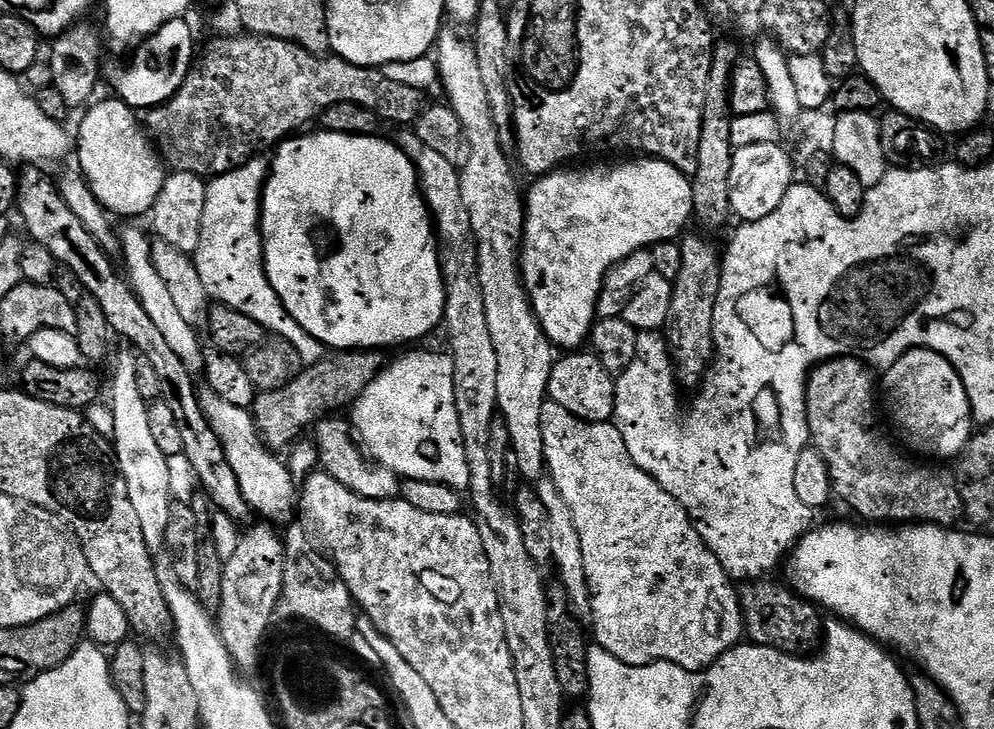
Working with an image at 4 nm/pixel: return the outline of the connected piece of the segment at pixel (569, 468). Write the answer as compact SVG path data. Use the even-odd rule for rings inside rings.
M545 402L542 406L542 442L547 475L554 482L554 486L558 486L562 498L566 500L566 506L570 506L570 514L574 516L574 527L578 530L578 542L582 544L582 562L586 566L586 582L592 599L591 635L594 640L596 635L595 643L610 654L614 654L614 658L635 668L665 660L682 666L688 672L704 671L718 658L722 658L732 648L737 647L745 639L744 615L740 609L740 593L737 585L732 577L724 573L724 568L716 555L700 540L696 525L686 509L654 477L643 472L634 462L634 458L630 458L626 442L622 442L622 434L615 423L591 424L572 416L570 410L562 410L562 406Z

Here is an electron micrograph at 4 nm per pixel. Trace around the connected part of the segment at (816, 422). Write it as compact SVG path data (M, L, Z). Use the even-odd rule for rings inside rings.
M841 356L839 360L828 360L824 364L817 364L815 368L809 371L809 374L808 374L808 385L806 386L806 418L808 419L808 438L809 438L811 447L815 448L818 454L822 454L822 462L826 462L826 470L830 474L830 482L832 483L832 490L833 490L835 499L837 501L840 499L842 503L849 504L849 506L852 507L853 510L856 511L857 514L860 515L862 519L864 519L864 522L871 522L873 525L876 525L876 526L907 526L909 524L938 524L941 526L955 525L957 523L955 520L958 518L961 519L961 517L964 516L964 507L962 506L962 498L958 494L958 486L956 485L955 475L953 475L953 473L949 471L949 469L947 472L947 470L944 469L947 467L944 467L944 466L932 466L936 468L927 468L927 466L924 464L915 464L914 461L907 460L907 458L903 456L903 454L905 455L905 453L901 451L899 447L897 447L898 449L896 449L895 446L892 445L891 442L888 441L886 437L884 437L883 430L879 428L880 420L878 417L876 417L876 396L878 400L878 384L877 384L877 381L876 381L876 384L874 381L872 381L871 374L873 375L873 373L870 371L869 365L863 364L861 360L855 360L855 358L852 356Z

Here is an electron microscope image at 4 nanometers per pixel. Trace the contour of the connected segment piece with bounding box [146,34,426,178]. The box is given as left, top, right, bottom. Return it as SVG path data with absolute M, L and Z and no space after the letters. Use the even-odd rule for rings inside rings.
M241 34L216 38L201 56L199 53L188 71L186 82L182 82L174 98L157 108L147 109L146 131L172 172L211 178L233 172L253 156L275 149L293 134L304 130L299 128L306 127L311 120L313 123L330 106L338 106L338 102L354 102L354 106L376 113L381 121L400 124L396 126L412 126L424 113L424 96L419 88L390 82L381 69L351 64L335 54L315 56L302 46L277 37Z

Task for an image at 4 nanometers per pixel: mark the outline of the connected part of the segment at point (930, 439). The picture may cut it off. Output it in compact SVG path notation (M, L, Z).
M912 348L894 366L890 366L883 373L882 396L888 399L888 412L892 415L892 424L896 427L898 435L904 439L905 449L913 448L924 456L933 456L933 461L948 462L955 461L963 453L968 441L974 435L974 417L970 398L966 394L966 386L962 386L962 378L958 370L942 354L938 354L929 348Z

